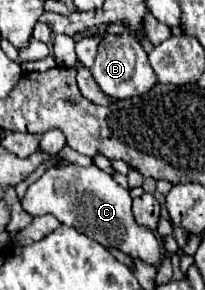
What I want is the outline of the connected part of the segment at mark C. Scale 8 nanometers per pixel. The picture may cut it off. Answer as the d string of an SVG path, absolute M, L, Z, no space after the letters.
M67 165L63 169L49 167L27 189L21 205L31 217L49 213L57 217L63 225L69 225L79 233L93 237L97 243L105 247L117 247L123 253L141 259L147 265L155 265L161 259L161 243L157 241L157 237L133 219L129 193L123 187L119 187L113 181L113 177L101 171L97 165L91 167Z

